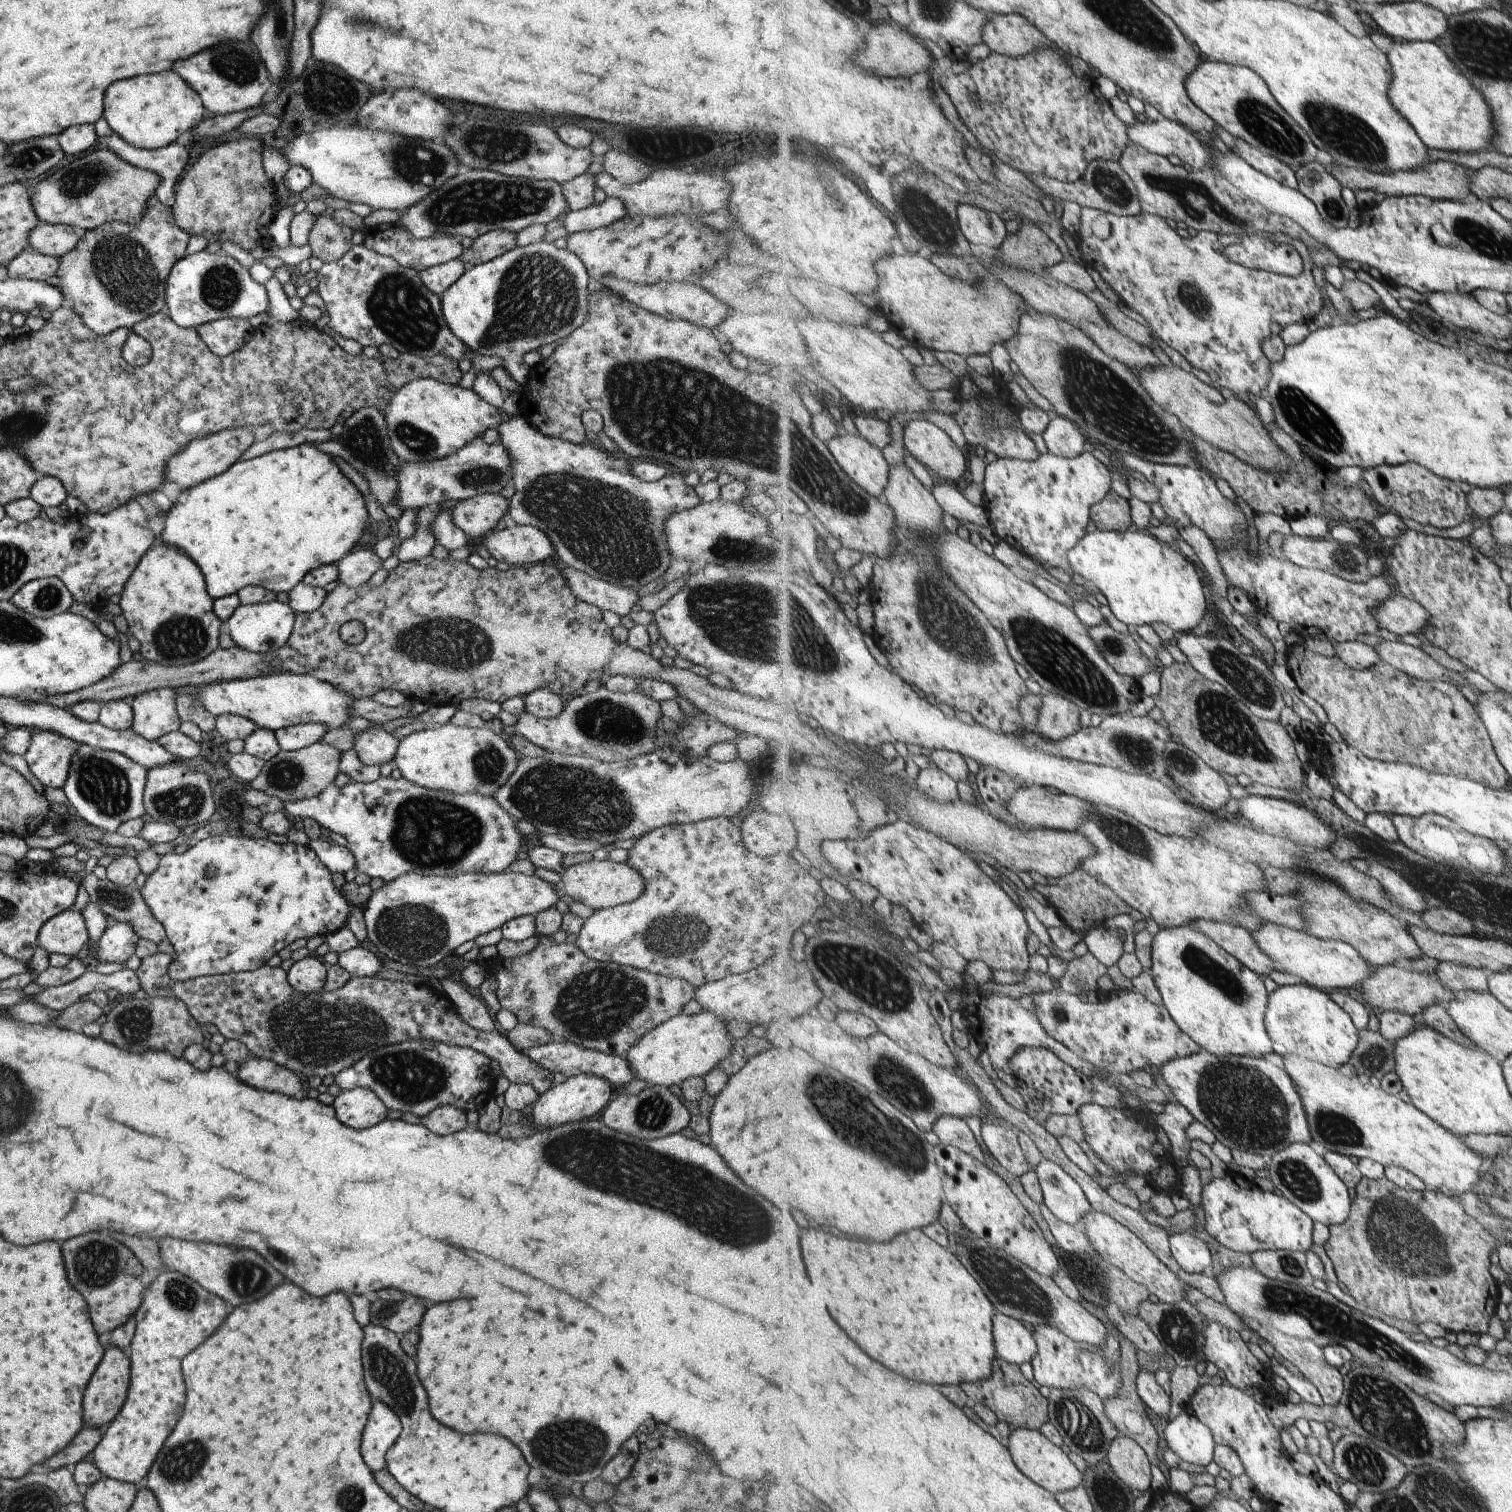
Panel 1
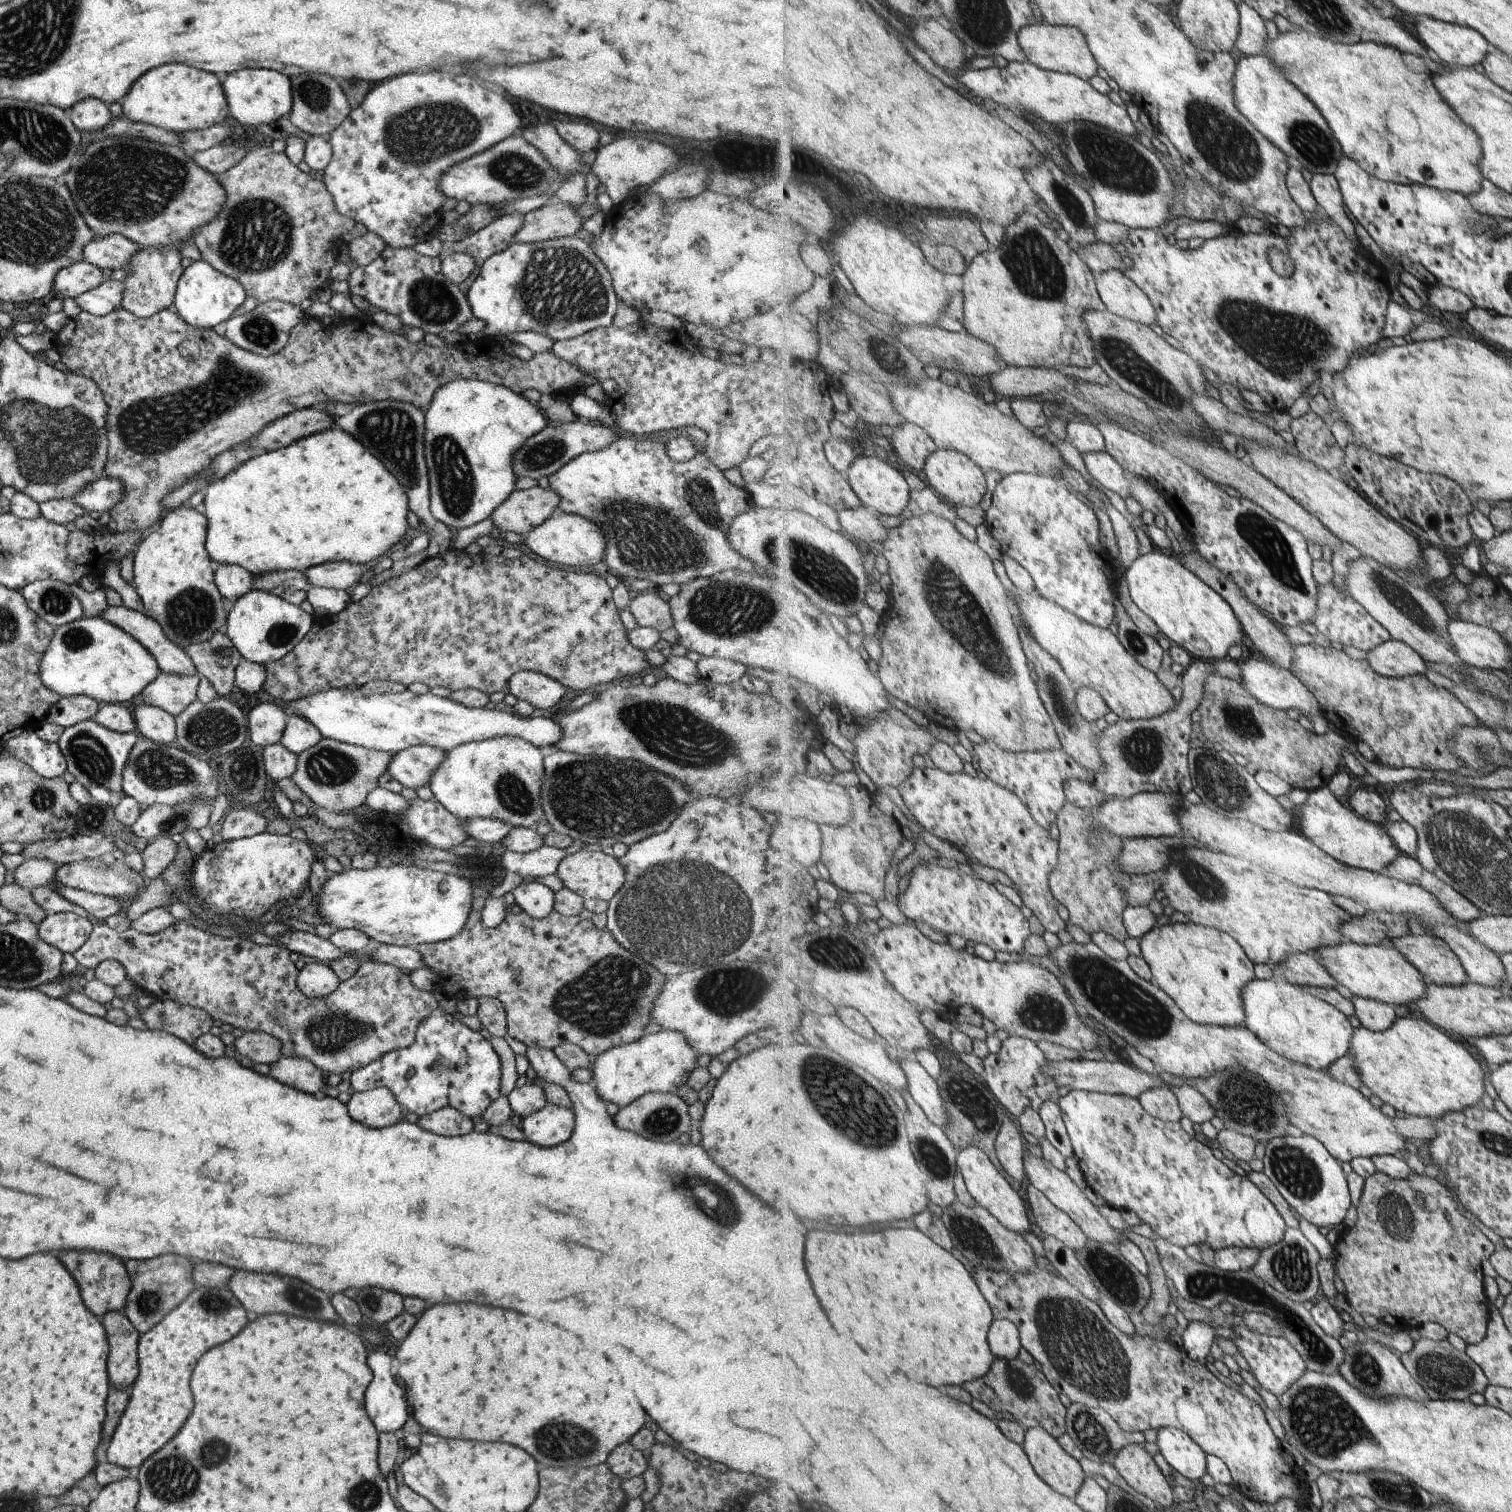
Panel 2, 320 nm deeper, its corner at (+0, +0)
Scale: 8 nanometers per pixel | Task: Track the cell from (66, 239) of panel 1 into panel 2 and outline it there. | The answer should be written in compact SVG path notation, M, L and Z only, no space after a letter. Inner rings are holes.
M113 233L102 238L95 238L83 247L84 260L100 269L124 268L130 258L141 248L122 234Z

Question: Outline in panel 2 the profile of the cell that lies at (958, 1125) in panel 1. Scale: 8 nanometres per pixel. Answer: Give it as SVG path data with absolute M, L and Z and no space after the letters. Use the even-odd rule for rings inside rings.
M903 1059L902 1069L906 1072L913 1098L935 1124L944 1128L949 1115L937 1079L917 1059Z

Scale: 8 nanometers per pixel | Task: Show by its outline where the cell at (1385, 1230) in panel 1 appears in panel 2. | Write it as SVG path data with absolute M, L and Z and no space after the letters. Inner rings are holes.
M1377 1171L1373 1176L1366 1178L1364 1184L1364 1193L1360 1203L1357 1206L1358 1219L1354 1227L1344 1229L1339 1242L1332 1245L1332 1254L1335 1259L1336 1276L1342 1281L1345 1289L1345 1300L1358 1314L1370 1314L1378 1318L1379 1321L1385 1322L1391 1326L1396 1326L1402 1331L1411 1329L1420 1329L1425 1323L1442 1324L1451 1334L1459 1336L1461 1340L1468 1345L1479 1344L1488 1331L1490 1321L1490 1303L1485 1288L1483 1288L1483 1268L1481 1262L1489 1260L1489 1257L1497 1250L1493 1246L1493 1242L1479 1230L1473 1226L1473 1222L1469 1222L1463 1216L1463 1210L1460 1209L1459 1203L1455 1198L1455 1194L1446 1185L1443 1186L1439 1180L1426 1175L1413 1173L1410 1177L1404 1179L1396 1179L1387 1173Z

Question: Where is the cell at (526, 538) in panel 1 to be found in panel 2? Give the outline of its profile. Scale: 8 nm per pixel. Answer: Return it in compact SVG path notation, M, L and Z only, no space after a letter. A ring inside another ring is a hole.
M555 511L547 520L530 530L523 540L524 545L537 556L561 566L595 566L604 557L607 541L591 519L576 514Z

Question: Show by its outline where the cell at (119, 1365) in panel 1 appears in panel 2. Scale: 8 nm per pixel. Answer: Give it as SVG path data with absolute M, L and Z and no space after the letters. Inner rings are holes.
M109 1311L99 1318L108 1340L106 1371L109 1387L129 1390L138 1373L138 1333L122 1311Z

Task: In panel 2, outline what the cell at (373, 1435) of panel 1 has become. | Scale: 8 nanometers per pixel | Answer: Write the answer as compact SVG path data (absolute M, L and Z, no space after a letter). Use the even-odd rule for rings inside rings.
M368 1348L366 1364L372 1374L372 1379L365 1389L365 1412L379 1433L399 1434L400 1426L410 1415L409 1405L406 1402L404 1387L394 1375L394 1359L391 1352Z

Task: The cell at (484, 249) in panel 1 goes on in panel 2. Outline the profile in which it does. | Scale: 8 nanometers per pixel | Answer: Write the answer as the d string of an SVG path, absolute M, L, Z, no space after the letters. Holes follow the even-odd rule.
M555 199L552 203L528 212L523 218L522 228L516 232L513 241L534 243L582 235L579 230L583 223L582 218L576 213L575 206L567 202Z

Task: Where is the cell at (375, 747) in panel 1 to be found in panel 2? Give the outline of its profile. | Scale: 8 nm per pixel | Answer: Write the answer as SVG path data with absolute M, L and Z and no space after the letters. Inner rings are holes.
M417 745L392 755L386 772L402 787L418 789L429 784L436 767L444 759L444 752L435 747Z

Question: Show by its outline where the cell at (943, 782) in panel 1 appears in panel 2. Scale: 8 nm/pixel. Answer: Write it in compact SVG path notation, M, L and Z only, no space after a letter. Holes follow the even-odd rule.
M914 767L911 776L898 787L904 804L922 829L939 839L947 840L960 849L968 859L1001 870L1016 887L1023 903L1043 924L1045 930L1063 932L1067 921L1059 916L1059 902L1052 891L1050 878L1060 863L1060 842L1051 836L1049 829L1040 825L1023 802L1012 790L1002 787L989 777L970 776L965 773L947 773L935 768Z

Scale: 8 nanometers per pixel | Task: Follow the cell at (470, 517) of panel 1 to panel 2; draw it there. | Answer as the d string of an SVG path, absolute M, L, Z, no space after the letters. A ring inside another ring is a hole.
M535 485L528 489L515 490L490 514L497 528L505 532L513 531L521 538L547 520L557 511L560 496L549 487Z

